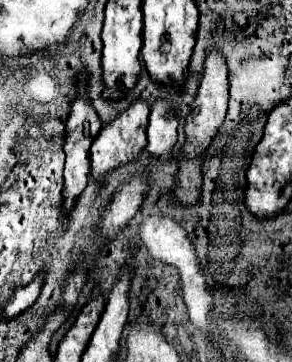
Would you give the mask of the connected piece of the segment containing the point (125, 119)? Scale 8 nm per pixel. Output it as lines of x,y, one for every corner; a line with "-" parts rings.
136,98
136,100
126,108
126,112
118,114
112,122
108,122
108,124
100,130
96,142
94,142
92,148
90,148
92,176
94,176
96,180
102,180
102,176
104,176
106,172
110,172
112,168
116,168
116,166
120,166
120,164
124,164
124,162
134,160
134,158
140,154
140,150
146,146
148,114
150,114
150,106
146,104
146,100

